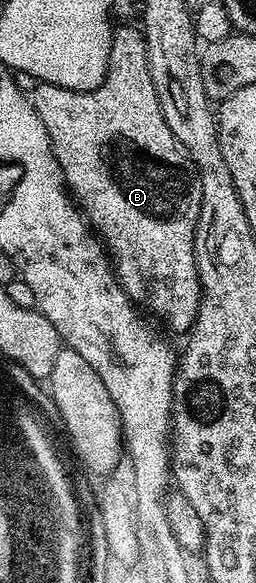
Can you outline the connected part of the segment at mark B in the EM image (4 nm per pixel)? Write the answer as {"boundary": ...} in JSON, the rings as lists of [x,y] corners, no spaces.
{"boundary":[[[120,25],[113,30],[108,72],[104,84],[100,87],[96,87],[93,91],[71,91],[49,83],[37,82],[30,92],[30,98],[38,117],[42,117],[42,125],[46,125],[46,133],[50,137],[56,160],[64,174],[64,182],[68,184],[68,190],[85,220],[90,224],[91,230],[102,240],[114,264],[120,288],[127,293],[137,308],[145,307],[150,314],[157,315],[170,330],[187,332],[196,321],[196,312],[200,310],[200,274],[196,268],[196,226],[202,205],[202,185],[200,175],[196,171],[196,164],[188,160],[188,154],[182,149],[174,133],[170,133],[170,125],[166,125],[166,117],[162,117],[162,105],[158,101],[158,93],[154,93],[154,81],[150,77],[148,68],[144,32],[139,26],[128,26],[132,25]]]}

